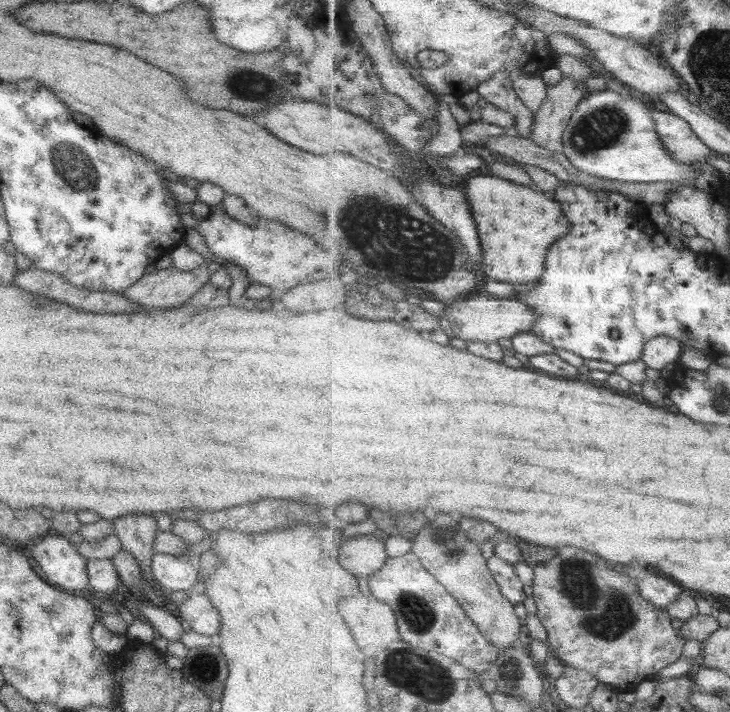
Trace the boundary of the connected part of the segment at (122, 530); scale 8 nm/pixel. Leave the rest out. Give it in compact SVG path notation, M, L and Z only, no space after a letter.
M126 514L113 521L121 548L138 559L142 572L150 572L155 556L154 540L157 536L157 521L154 515Z

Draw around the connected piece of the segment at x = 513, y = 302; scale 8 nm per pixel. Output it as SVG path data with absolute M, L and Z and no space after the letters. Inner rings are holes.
M480 297L458 301L449 305L441 317L442 329L450 338L461 338L466 342L500 342L504 338L514 338L519 333L533 332L540 313L520 299L499 299L498 297Z

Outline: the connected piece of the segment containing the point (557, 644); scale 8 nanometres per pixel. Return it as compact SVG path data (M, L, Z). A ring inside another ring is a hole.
M566 546L560 556L535 570L537 614L545 625L551 648L563 664L591 672L600 682L614 685L617 690L632 692L638 684L654 680L660 670L683 658L688 640L682 630L674 628L670 611L644 598L638 579L628 576L626 572L614 570L612 564L598 554Z

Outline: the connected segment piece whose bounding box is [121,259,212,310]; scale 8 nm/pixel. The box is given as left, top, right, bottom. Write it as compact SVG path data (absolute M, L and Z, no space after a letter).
M204 259L198 268L188 272L176 267L154 270L146 273L121 294L126 298L144 305L147 309L174 309L187 302L210 282L211 272L208 264L211 259Z

